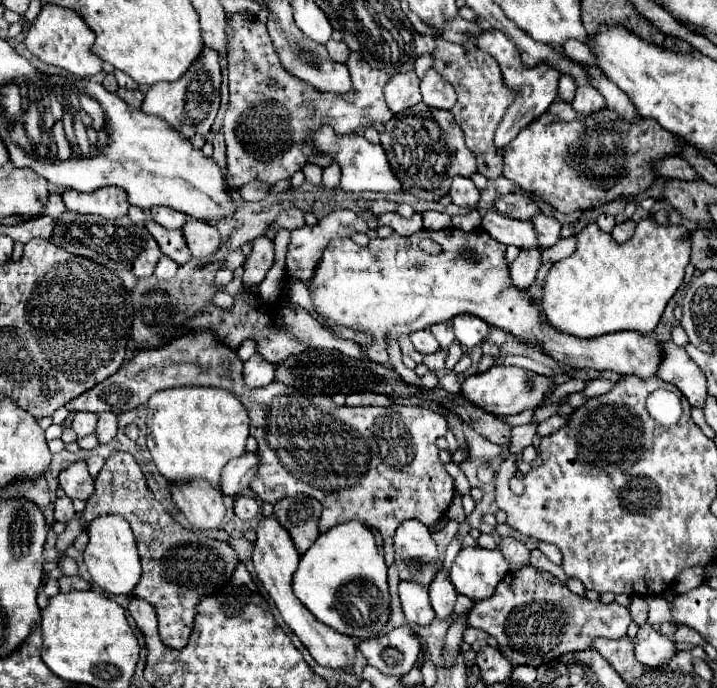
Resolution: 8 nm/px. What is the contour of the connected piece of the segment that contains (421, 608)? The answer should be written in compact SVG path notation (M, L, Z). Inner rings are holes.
M404 579L400 581L398 591L400 591L400 601L402 601L402 611L410 623L426 627L436 619L426 587Z

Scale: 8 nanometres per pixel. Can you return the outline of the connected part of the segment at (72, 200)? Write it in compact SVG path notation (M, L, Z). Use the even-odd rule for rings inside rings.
M104 187L90 193L66 189L62 199L70 211L94 213L106 219L124 217L128 215L128 207L130 207L126 201L126 193L120 187Z

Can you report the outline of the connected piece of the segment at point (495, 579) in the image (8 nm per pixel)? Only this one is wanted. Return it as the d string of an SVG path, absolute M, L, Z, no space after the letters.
M466 547L458 553L450 569L450 579L460 595L470 597L472 601L482 601L494 593L494 587L506 573L508 563L498 549Z

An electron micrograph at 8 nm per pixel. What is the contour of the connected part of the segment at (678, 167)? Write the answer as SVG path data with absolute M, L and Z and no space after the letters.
M678 157L664 159L662 163L656 165L656 169L660 171L662 177L670 177L670 179L684 179L684 181L698 181L700 179L700 175L694 171L694 167Z

